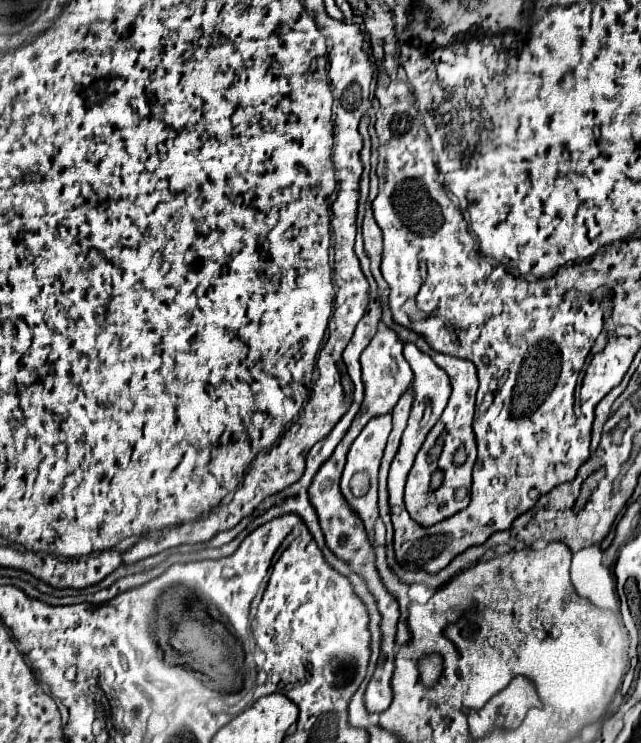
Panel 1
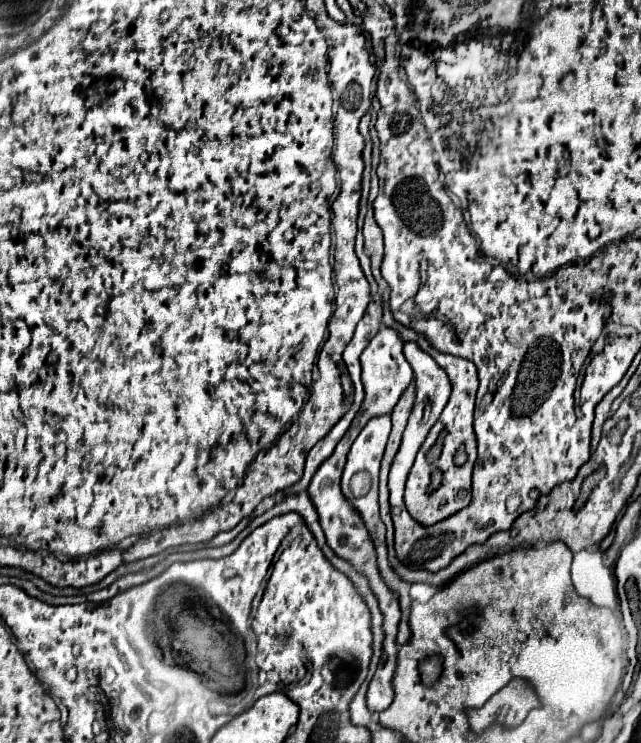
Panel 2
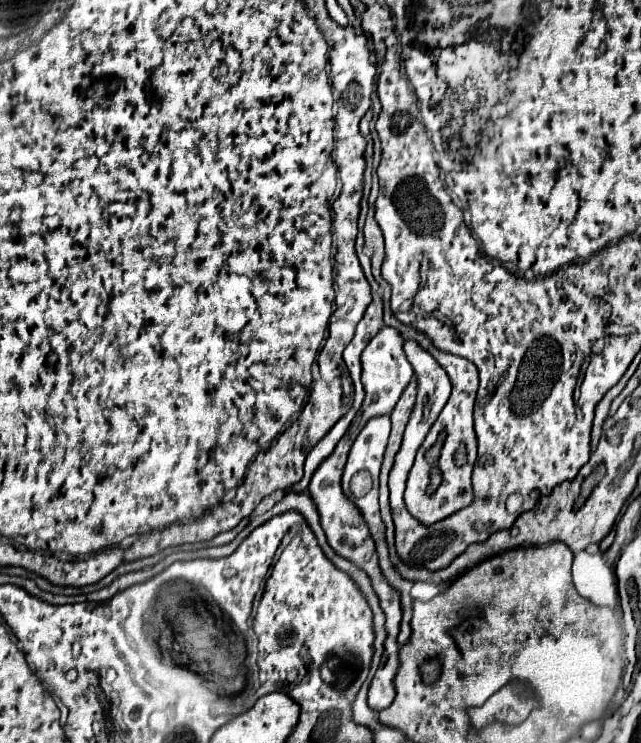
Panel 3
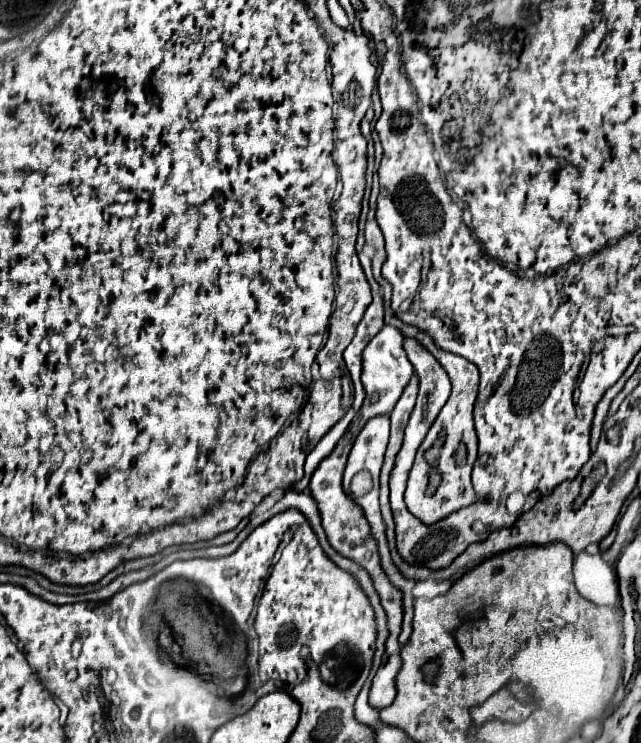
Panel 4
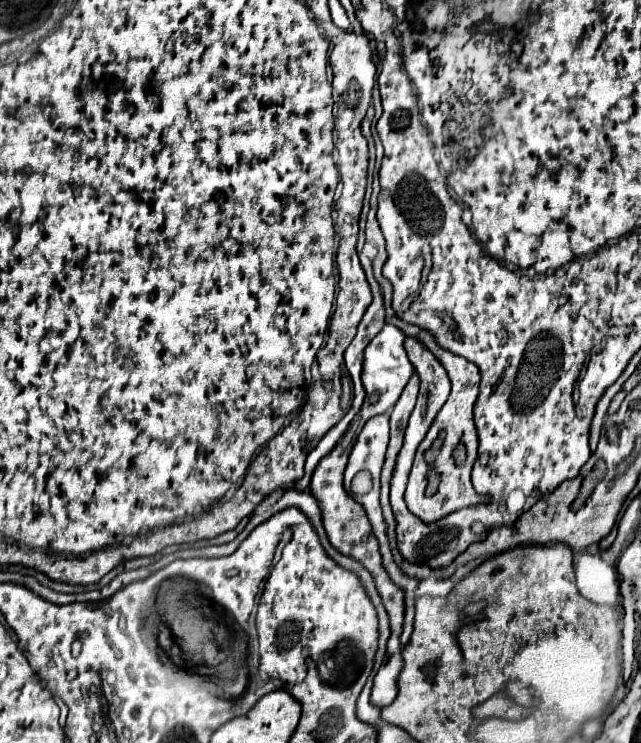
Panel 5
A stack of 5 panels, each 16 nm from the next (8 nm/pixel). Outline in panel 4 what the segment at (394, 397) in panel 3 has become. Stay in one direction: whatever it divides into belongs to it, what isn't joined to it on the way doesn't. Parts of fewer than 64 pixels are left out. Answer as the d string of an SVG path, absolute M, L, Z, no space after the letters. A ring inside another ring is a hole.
M384 326L378 332L378 336L372 338L372 342L368 344L368 348L364 350L362 384L364 384L364 390L366 390L366 398L364 398L364 404L362 404L360 414L358 414L358 426L364 426L364 422L370 416L378 416L378 414L390 412L394 408L394 404L398 402L404 386L412 378L414 368L412 368L412 364L406 358L402 342L404 342L404 334L398 328Z

